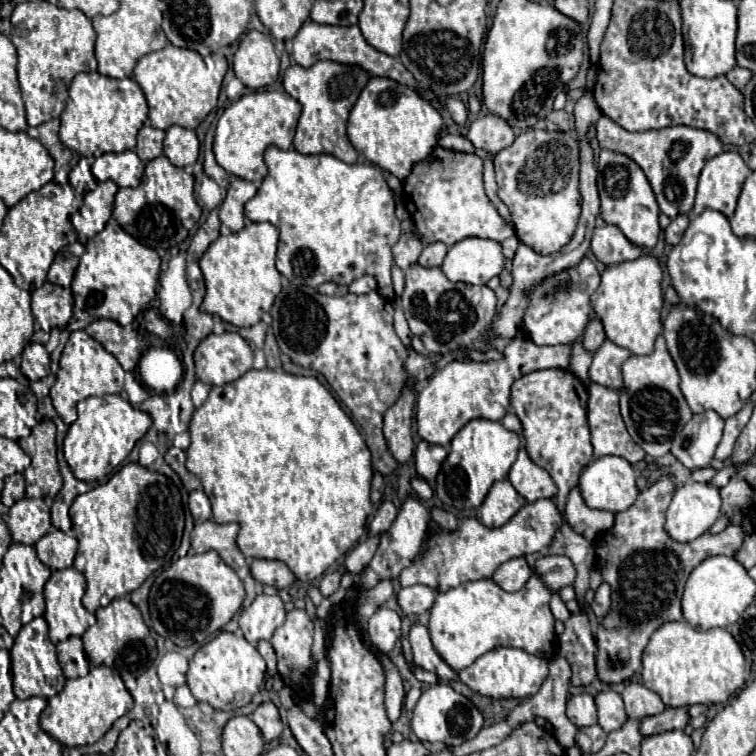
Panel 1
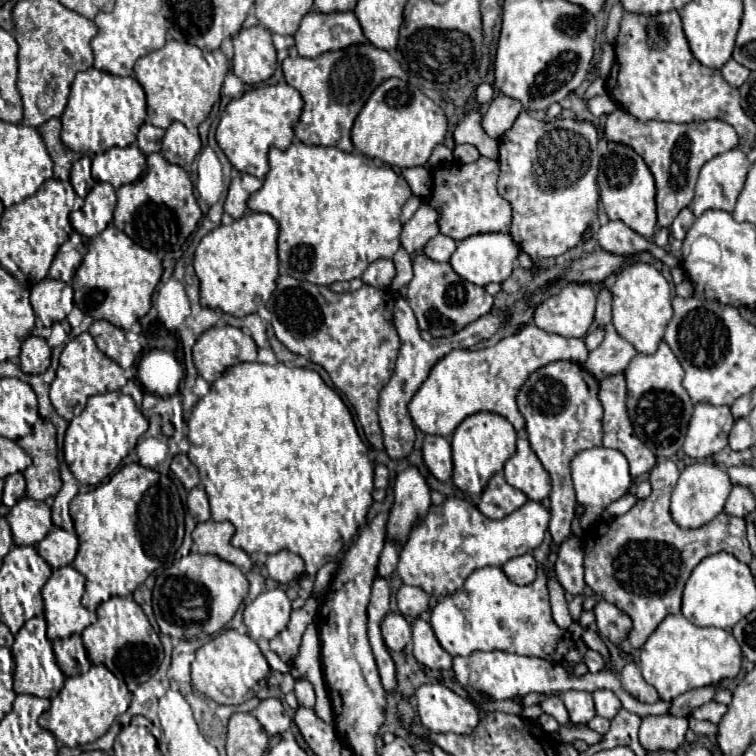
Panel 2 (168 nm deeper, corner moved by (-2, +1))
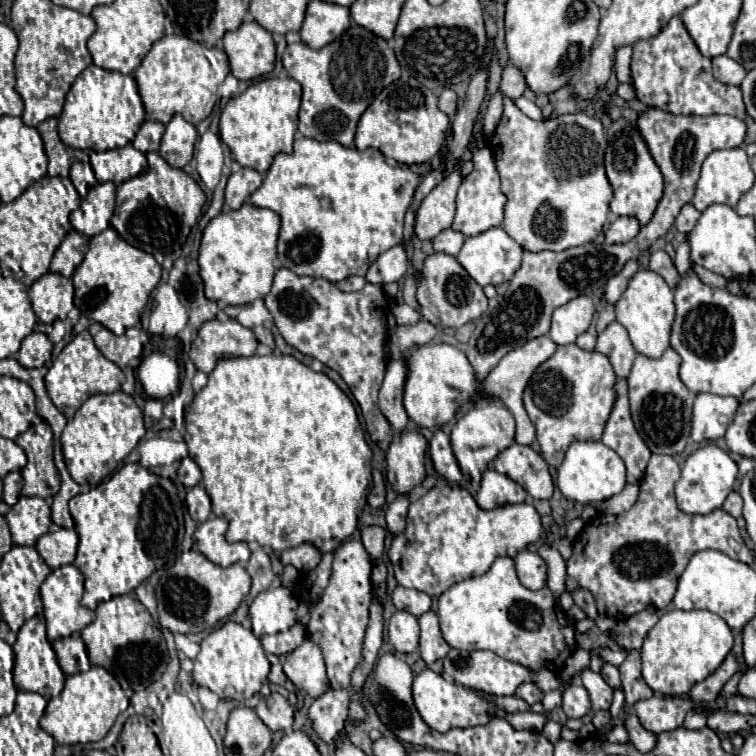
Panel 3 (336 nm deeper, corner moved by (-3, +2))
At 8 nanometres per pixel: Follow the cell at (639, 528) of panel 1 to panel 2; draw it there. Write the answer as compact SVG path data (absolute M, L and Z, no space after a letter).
M659 460L649 474L653 486L649 498L639 500L627 514L611 518L607 522L607 532L605 522L599 522L583 534L585 584L633 620L627 638L617 646L623 656L641 648L665 616L681 612L685 582L703 558L725 550L745 564L751 560L743 518L719 514L715 520L695 530L681 530L673 522L669 514L669 498L677 480L679 468L671 460Z

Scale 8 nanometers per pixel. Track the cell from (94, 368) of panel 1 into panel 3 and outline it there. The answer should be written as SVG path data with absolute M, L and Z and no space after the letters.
M88 331L78 333L64 349L62 353L56 357L56 361L52 363L52 367L48 369L44 383L46 383L46 391L48 397L52 399L52 403L58 407L58 411L66 417L72 419L74 413L82 407L82 403L98 393L114 393L120 389L124 381L124 373L118 365L114 365L112 361L108 361L94 345L92 335Z

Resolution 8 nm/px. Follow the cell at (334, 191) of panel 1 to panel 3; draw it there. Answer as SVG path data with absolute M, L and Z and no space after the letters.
M298 136L292 155L278 153L266 171L262 185L252 193L256 207L268 207L280 215L282 226L278 237L278 265L296 275L322 277L332 283L348 279L350 275L366 275L370 263L390 247L404 239L404 215L410 209L418 175L408 167L392 167L384 161L378 149L350 149L336 141L316 141Z

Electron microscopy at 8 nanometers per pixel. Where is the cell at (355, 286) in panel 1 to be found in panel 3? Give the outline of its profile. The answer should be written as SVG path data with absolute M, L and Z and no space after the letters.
M396 245L388 251L384 251L368 269L366 279L376 285L400 281L402 275L408 269L408 253L402 245Z

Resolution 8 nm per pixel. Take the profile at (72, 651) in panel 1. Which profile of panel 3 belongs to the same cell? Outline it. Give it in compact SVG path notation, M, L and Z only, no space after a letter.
M80 633L64 637L64 639L56 639L52 643L56 657L58 657L58 665L62 667L62 671L66 675L74 675L80 671L88 671L90 669L90 661L88 661L88 653L84 647L84 641L80 639Z

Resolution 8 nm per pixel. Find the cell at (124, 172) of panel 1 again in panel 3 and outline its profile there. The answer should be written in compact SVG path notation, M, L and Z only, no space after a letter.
M132 145L110 149L110 151L92 151L90 165L98 181L112 181L120 185L146 169L146 155L136 151Z

